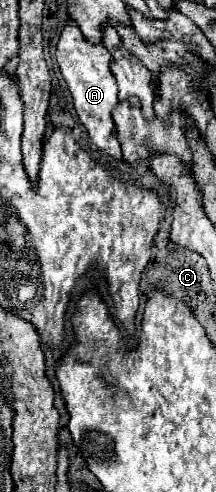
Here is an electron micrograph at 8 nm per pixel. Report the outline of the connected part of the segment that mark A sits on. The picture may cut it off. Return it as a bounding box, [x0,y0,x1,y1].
[56,21,122,159]

